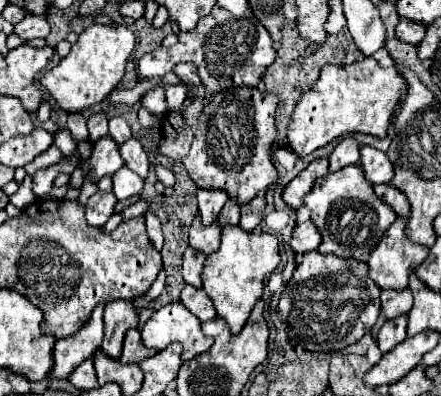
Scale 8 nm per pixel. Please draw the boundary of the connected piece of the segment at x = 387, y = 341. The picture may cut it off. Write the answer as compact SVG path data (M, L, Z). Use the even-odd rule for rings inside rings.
M399 315L391 321L385 321L385 325L381 327L377 335L377 345L381 353L387 353L397 343L401 343L405 337L407 337L407 315Z

